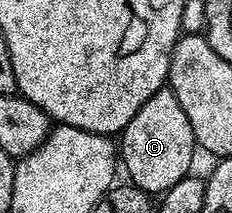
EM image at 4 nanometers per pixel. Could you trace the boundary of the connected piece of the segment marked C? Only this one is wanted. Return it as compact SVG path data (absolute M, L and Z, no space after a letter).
M168 86L151 94L151 98L139 106L139 114L135 114L135 118L131 118L131 122L127 122L125 129L119 133L119 160L123 172L138 188L150 194L164 194L168 188L175 186L175 182L190 175L193 152L197 151L191 122L187 122L187 114L183 114L179 98L175 98Z

